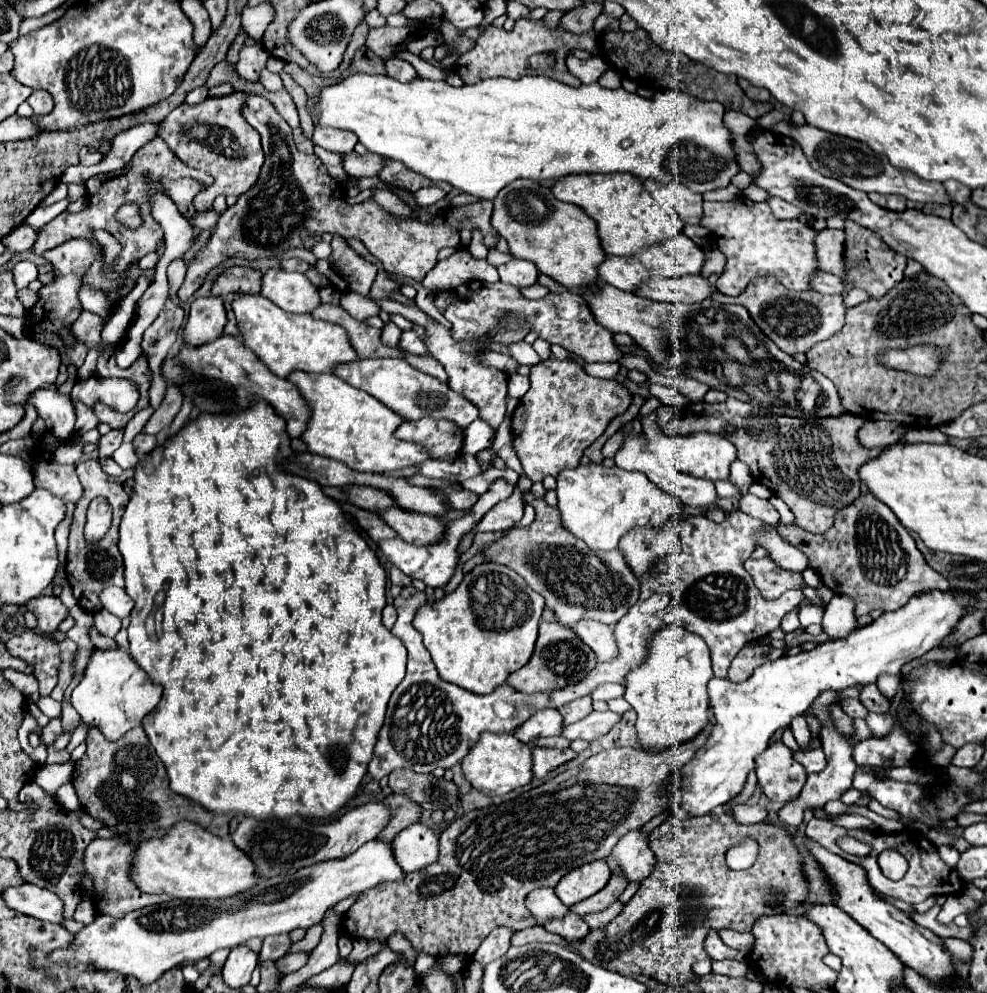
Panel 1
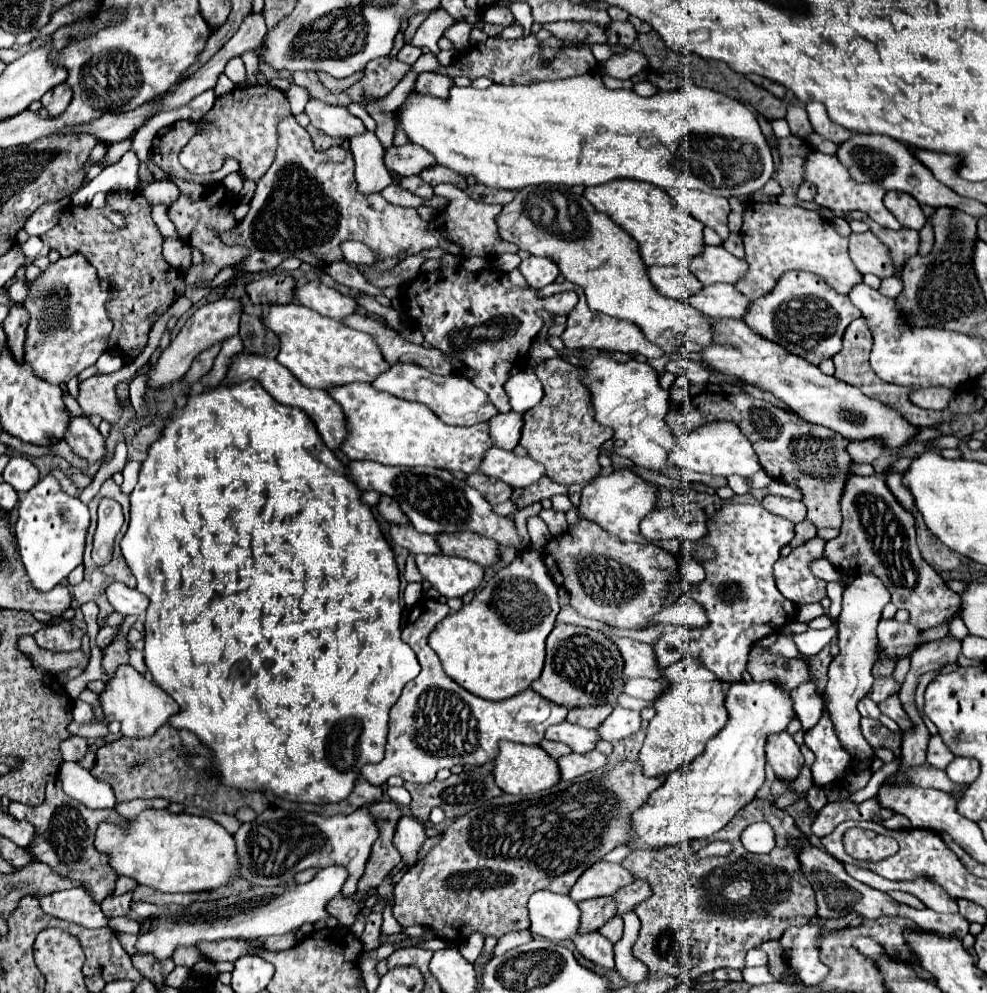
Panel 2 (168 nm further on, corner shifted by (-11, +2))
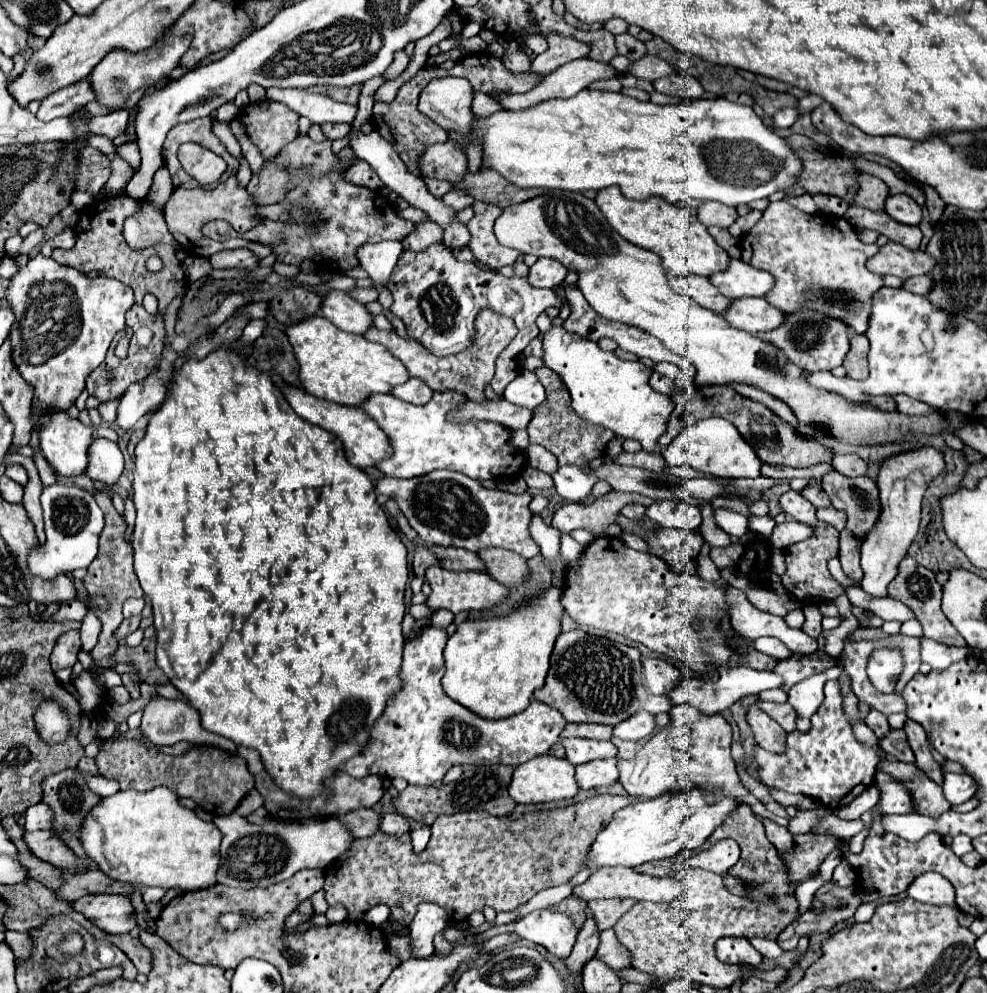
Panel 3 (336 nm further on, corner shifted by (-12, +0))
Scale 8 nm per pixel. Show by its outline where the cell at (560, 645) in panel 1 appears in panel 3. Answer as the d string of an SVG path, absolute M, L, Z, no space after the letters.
M574 629L558 635L546 685L534 691L534 697L558 709L568 723L614 725L640 709L646 697L640 673L640 651L636 647Z

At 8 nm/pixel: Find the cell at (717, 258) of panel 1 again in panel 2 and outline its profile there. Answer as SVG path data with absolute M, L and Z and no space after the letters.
M671 189L667 193L703 225L715 229L723 239L729 235L727 227L729 201L725 197L715 197L703 191L679 191L679 189Z

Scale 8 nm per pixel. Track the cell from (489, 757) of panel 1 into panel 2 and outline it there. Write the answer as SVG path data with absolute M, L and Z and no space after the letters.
M501 741L499 743L501 753L495 759L495 783L509 795L529 795L529 793L539 793L545 791L553 785L559 783L559 767L557 761L545 753L539 745L521 745L521 743L511 743L511 741Z

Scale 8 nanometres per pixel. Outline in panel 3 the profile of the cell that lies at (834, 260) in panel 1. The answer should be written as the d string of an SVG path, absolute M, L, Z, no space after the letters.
M888 241L866 261L868 271L878 275L896 275L900 279L910 279L924 275L932 269L932 259L924 251L908 251L906 247Z

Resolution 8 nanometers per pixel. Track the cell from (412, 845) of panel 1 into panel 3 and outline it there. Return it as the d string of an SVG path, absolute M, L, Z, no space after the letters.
M386 813L386 815L382 815L380 831L388 833L392 837L402 837L402 835L410 833L410 825L408 825L408 819L402 817L400 813Z

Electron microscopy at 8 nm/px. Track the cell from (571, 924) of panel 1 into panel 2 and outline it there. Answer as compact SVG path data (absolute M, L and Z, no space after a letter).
M585 933L585 935L575 935L573 937L575 947L579 949L579 953L589 959L591 963L611 971L615 969L615 961L613 961L613 943L607 941L601 933Z

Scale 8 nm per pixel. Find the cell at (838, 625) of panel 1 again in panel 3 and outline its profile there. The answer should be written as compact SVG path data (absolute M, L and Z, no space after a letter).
M920 447L914 451L906 451L900 455L892 455L880 463L878 471L878 489L882 499L882 515L880 523L876 523L876 531L868 535L862 543L862 571L864 579L860 587L872 597L888 597L888 583L896 575L896 563L906 555L910 543L918 533L920 523L920 503L922 497L934 477L944 471L944 455L934 447Z

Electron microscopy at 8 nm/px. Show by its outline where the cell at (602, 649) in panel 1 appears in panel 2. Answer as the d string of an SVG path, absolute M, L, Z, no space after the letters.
M613 639L625 659L625 675L627 677L647 677L661 679L661 669L657 665L657 657L651 645L633 641L633 639Z

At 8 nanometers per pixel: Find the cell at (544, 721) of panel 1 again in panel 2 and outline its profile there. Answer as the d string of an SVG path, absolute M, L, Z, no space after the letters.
M567 721L549 727L547 733L545 733L545 737L549 741L565 743L567 747L571 747L573 753L589 753L601 741L601 737L599 737L597 731L585 729L585 727L579 727L579 725L571 725Z

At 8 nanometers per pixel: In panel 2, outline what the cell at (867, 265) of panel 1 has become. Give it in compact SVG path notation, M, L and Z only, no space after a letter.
M867 217L867 221L871 231L885 243L889 245L891 249L891 257L897 265L903 265L909 257L917 255L917 249L919 249L919 233L915 229L899 229L899 231L891 231L891 229L885 229L881 225L877 225L875 221L871 221Z

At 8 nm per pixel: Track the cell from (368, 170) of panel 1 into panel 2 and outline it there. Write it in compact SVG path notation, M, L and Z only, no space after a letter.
M407 143L403 147L389 147L385 151L385 165L389 171L399 173L401 177L411 177L419 175L423 169L431 165L437 165L437 161L421 145Z

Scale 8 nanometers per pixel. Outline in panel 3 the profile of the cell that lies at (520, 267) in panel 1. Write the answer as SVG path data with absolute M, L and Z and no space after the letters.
M538 259L528 273L528 283L532 287L560 287L564 277L566 277L566 269L562 267L562 263L558 263L556 259Z

